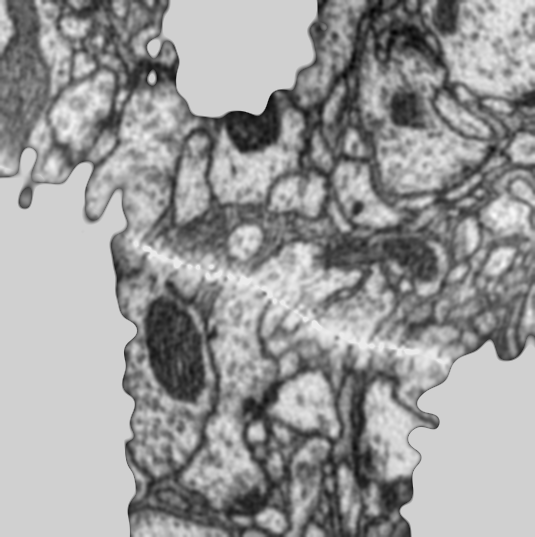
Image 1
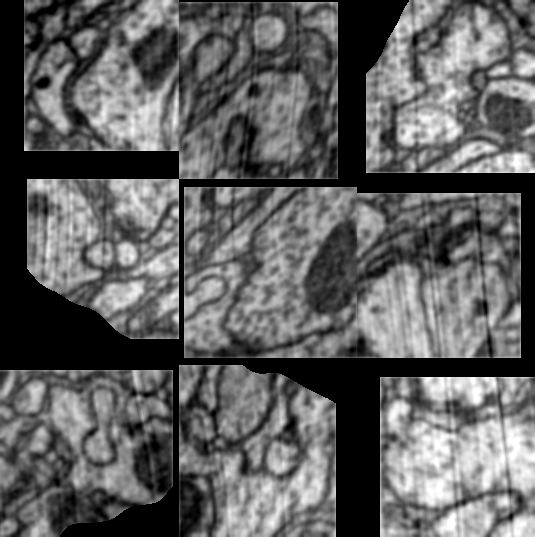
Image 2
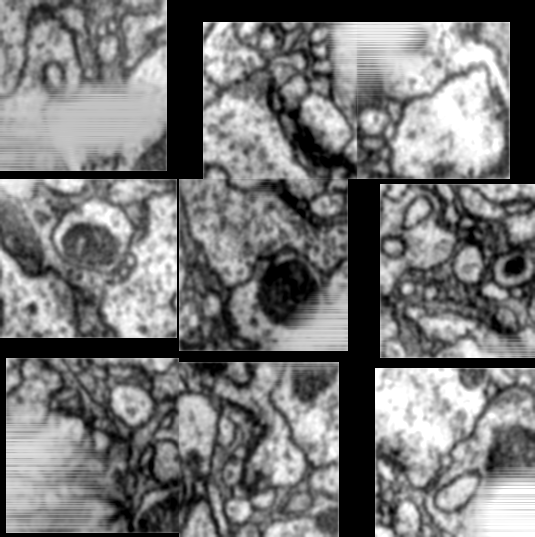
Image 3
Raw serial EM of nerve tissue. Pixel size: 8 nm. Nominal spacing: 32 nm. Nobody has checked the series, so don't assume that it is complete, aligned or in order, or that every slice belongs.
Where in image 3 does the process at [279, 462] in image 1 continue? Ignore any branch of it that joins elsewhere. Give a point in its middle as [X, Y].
[233, 472]

